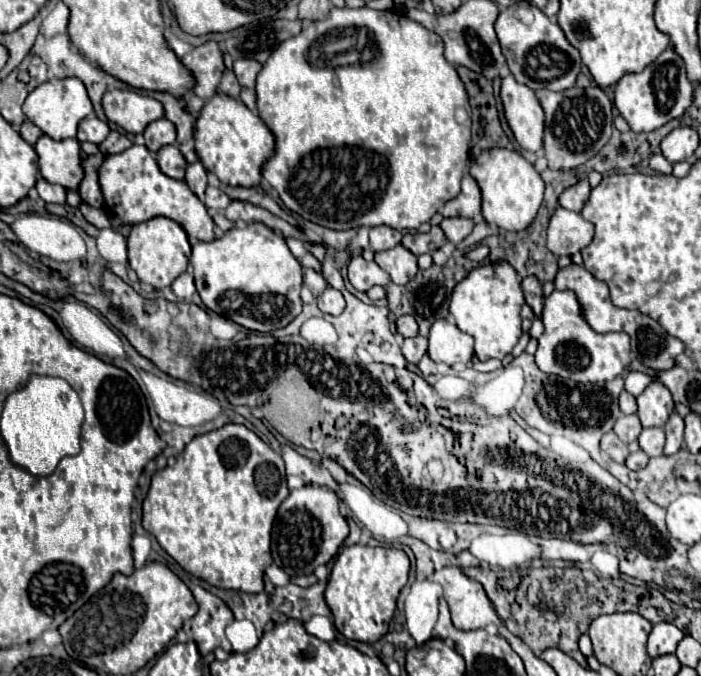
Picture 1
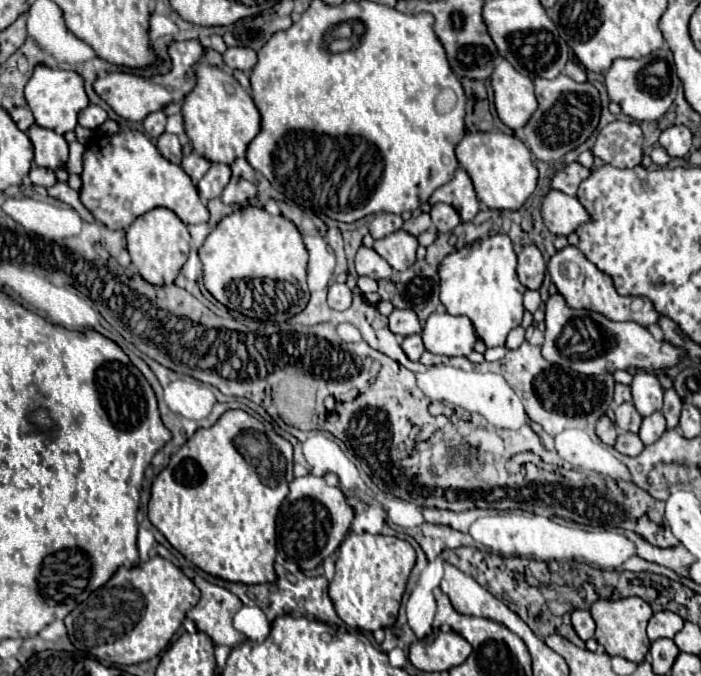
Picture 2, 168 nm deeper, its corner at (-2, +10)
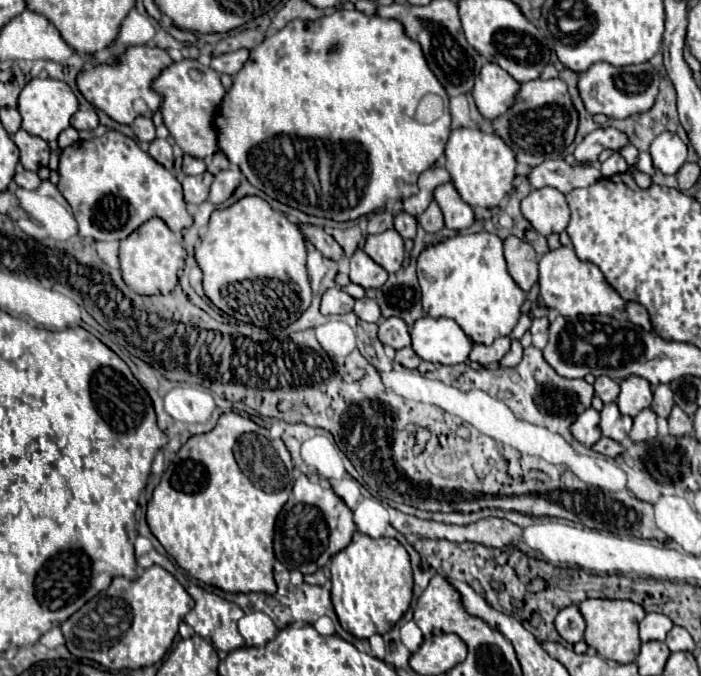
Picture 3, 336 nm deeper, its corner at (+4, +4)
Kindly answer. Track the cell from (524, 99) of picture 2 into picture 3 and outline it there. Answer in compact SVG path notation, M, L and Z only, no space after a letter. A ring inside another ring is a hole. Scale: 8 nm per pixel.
M486 64L474 84L472 96L480 114L488 120L500 118L516 100L520 84L498 64Z

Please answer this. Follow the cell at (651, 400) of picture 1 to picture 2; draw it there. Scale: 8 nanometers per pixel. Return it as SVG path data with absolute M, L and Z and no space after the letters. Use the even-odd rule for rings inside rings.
M636 372L630 384L632 404L642 416L650 416L652 412L662 408L662 386L652 372Z

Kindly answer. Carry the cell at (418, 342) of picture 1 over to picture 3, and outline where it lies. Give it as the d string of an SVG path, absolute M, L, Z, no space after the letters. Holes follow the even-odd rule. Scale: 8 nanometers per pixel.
M408 346L408 348L402 348L396 352L396 358L394 358L398 364L402 364L404 368L418 368L420 364L420 358L416 356L416 352Z

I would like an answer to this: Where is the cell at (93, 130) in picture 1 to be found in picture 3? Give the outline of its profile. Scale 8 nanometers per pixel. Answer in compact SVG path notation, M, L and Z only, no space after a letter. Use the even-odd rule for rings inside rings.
M90 108L90 110L78 110L74 116L72 116L72 128L76 130L94 130L98 126L98 116L96 112Z

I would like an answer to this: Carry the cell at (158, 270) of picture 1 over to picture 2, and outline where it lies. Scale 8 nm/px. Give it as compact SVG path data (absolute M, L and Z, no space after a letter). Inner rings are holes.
M154 208L154 210L142 214L140 218L136 218L130 224L130 228L126 230L126 240L128 240L128 252L130 252L134 268L146 282L150 282L154 286L172 284L176 280L180 268L188 260L188 252L190 252L188 228L168 208Z

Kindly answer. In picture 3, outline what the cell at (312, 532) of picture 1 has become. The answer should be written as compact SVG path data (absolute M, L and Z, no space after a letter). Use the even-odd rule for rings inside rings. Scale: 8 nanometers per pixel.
M300 476L294 482L294 490L284 504L274 532L274 554L288 570L300 570L302 574L314 574L324 568L330 558L340 552L352 540L356 524L352 520L350 508L334 494L332 488L322 488Z

